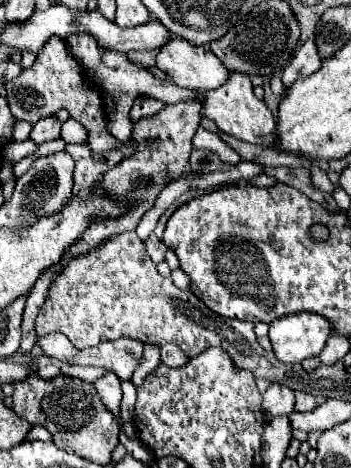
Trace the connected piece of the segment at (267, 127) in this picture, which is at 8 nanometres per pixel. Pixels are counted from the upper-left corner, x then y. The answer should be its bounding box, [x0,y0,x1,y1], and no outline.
[204,73,276,147]

